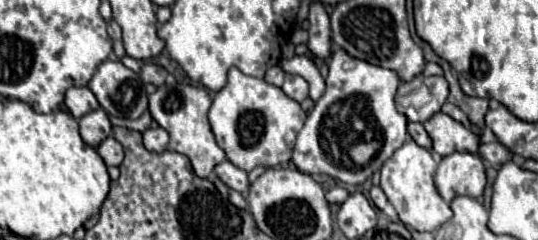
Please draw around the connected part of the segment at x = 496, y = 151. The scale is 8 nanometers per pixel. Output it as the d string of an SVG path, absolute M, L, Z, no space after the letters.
M491 142L491 144L481 144L479 148L479 156L483 160L487 160L493 168L499 168L503 166L505 162L509 162L513 158L513 154L499 142Z

